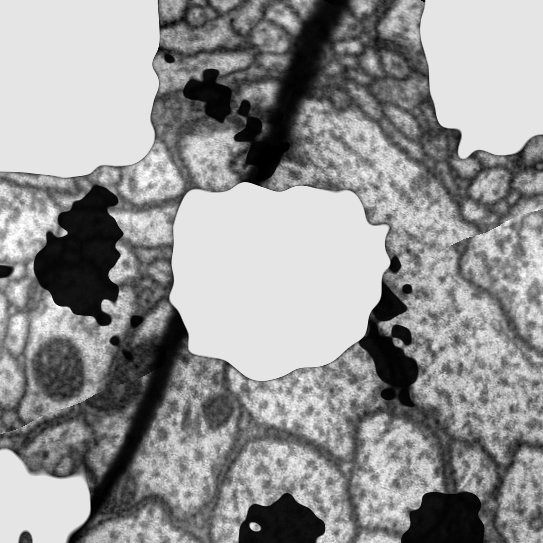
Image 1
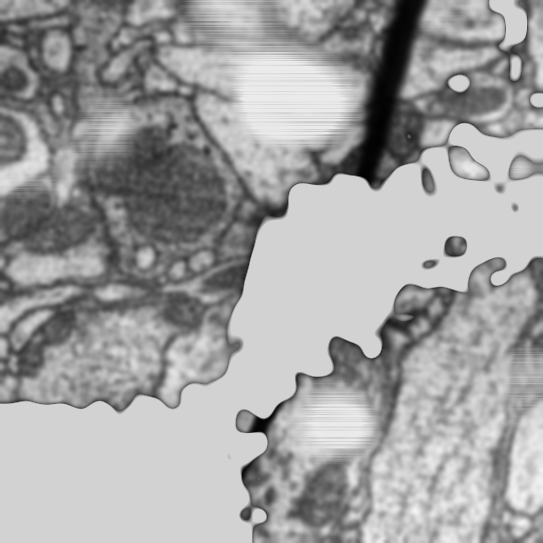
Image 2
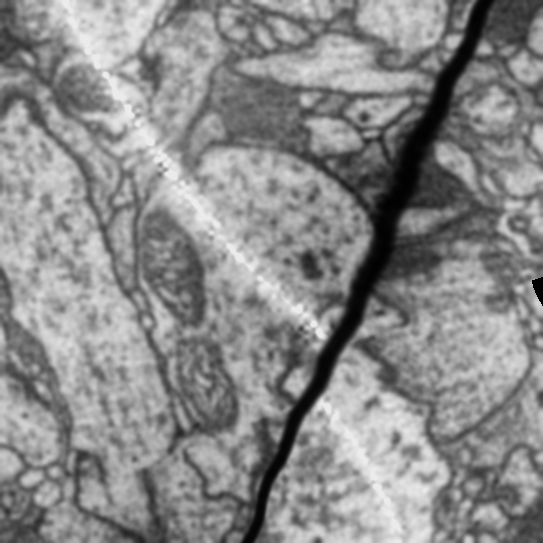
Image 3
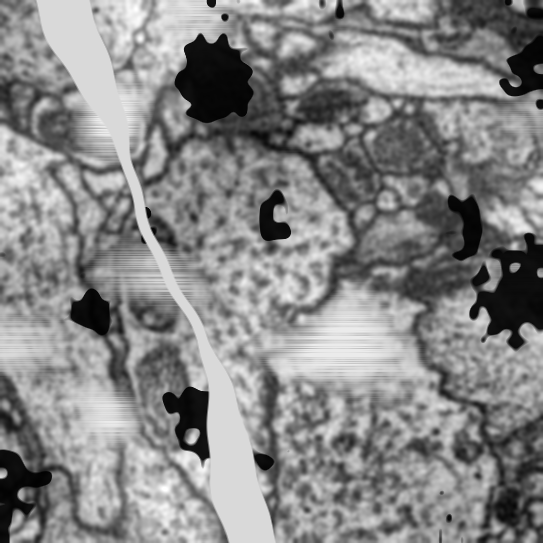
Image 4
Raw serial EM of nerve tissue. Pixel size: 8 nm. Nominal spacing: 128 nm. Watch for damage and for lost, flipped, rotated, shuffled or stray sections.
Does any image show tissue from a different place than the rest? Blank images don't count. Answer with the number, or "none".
1

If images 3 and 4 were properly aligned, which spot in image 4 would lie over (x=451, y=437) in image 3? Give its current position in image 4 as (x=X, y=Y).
(x=508, y=436)

